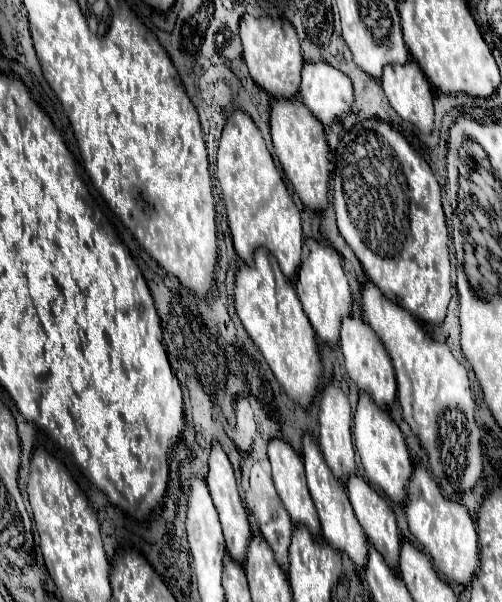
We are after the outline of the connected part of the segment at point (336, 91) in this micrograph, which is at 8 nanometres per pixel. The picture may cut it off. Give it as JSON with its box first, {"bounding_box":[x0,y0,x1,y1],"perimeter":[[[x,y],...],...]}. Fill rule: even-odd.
{"bounding_box":[300,62,352,128],"perimeter":[[[306,62],[302,70],[300,98],[322,126],[330,128],[352,108],[352,82],[330,64]]]}

